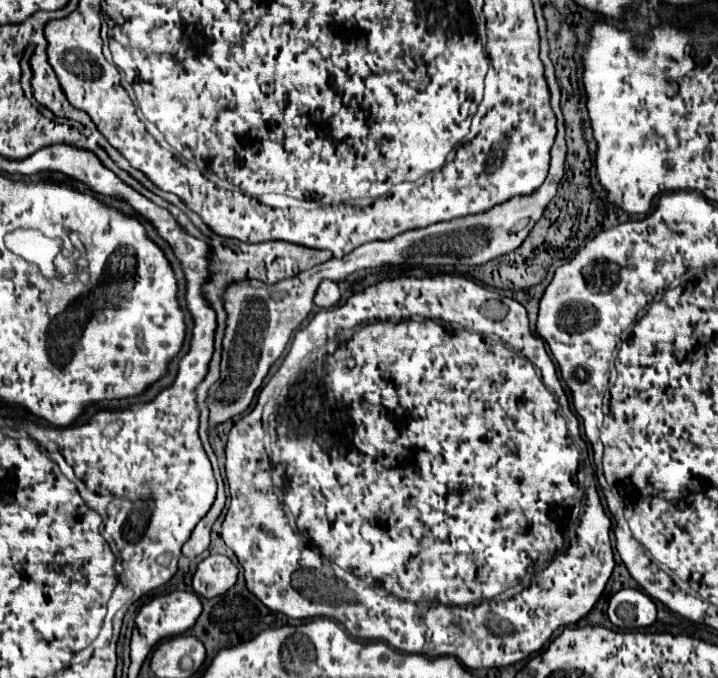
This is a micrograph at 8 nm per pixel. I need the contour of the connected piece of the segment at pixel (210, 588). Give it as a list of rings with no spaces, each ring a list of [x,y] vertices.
[[[212,554],[198,564],[192,578],[192,588],[198,596],[214,598],[230,590],[236,578],[238,568],[232,564],[232,560],[222,554]]]

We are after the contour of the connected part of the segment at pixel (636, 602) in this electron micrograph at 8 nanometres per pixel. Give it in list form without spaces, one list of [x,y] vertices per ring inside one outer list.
[[[622,588],[610,598],[608,618],[622,630],[646,628],[656,620],[656,604],[640,590]]]

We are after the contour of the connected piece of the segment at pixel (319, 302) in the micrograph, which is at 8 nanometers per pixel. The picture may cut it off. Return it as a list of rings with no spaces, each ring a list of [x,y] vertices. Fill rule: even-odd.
[[[322,280],[318,290],[316,290],[316,296],[314,296],[314,304],[318,308],[332,308],[336,306],[340,300],[340,290],[338,290],[338,284],[332,282],[332,280]]]

